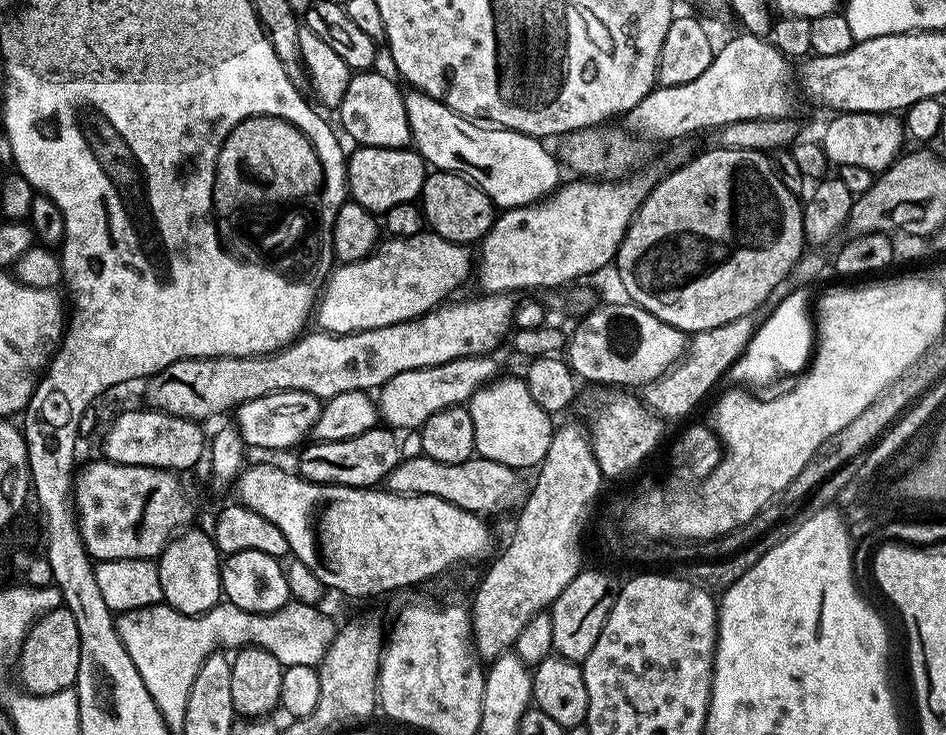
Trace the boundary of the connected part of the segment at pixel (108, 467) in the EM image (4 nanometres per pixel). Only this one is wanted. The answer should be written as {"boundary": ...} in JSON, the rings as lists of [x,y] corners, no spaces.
{"boundary":[[[103,458],[92,460],[82,468],[74,476],[74,503],[80,522],[80,536],[93,561],[155,561],[174,533],[187,529],[192,515],[193,520],[197,515],[192,496],[180,481],[179,471],[126,466]]]}

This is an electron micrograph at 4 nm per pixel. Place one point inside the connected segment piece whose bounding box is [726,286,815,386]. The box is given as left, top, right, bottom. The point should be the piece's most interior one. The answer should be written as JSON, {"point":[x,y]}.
{"point":[785,341]}

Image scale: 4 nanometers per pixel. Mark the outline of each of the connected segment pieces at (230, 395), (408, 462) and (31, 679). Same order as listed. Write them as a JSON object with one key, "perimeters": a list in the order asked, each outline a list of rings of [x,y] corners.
{"perimeters":[[[[480,294],[477,297],[477,300],[464,300],[461,304],[448,302],[441,307],[433,308],[425,316],[419,316],[417,320],[407,320],[394,326],[382,326],[378,330],[350,334],[312,330],[312,333],[309,331],[301,335],[288,347],[281,348],[278,352],[269,352],[266,356],[200,356],[196,360],[175,360],[147,381],[147,407],[178,418],[205,422],[204,420],[210,419],[211,416],[222,415],[227,408],[235,410],[241,404],[254,398],[262,398],[266,394],[302,390],[306,394],[314,394],[322,402],[327,402],[330,398],[346,394],[350,390],[379,390],[385,382],[394,378],[394,374],[402,374],[406,370],[433,368],[446,362],[454,362],[458,358],[495,353],[495,348],[503,340],[505,343],[506,337],[513,331],[514,300],[508,294]]],[[[421,454],[401,459],[395,470],[388,475],[386,488],[387,491],[397,492],[403,496],[433,496],[434,498],[442,498],[446,502],[450,502],[467,512],[489,514],[488,512],[508,512],[511,508],[516,510],[523,505],[528,498],[530,484],[529,481],[524,481],[520,476],[523,475],[517,469],[510,466],[502,466],[502,462],[490,462],[478,455],[473,455],[472,459],[466,462],[447,464],[446,462],[434,462],[434,458]]],[[[66,607],[55,608],[53,612],[40,617],[32,628],[24,635],[18,653],[20,664],[19,687],[34,696],[49,696],[72,688],[78,674],[78,622],[74,622],[74,614]]]]}

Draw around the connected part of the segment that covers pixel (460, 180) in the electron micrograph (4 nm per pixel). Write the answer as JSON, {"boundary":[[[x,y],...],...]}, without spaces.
{"boundary":[[[429,171],[425,175],[418,203],[431,231],[450,242],[465,246],[472,246],[483,240],[498,215],[492,199],[474,181],[467,180],[456,172]]]}

